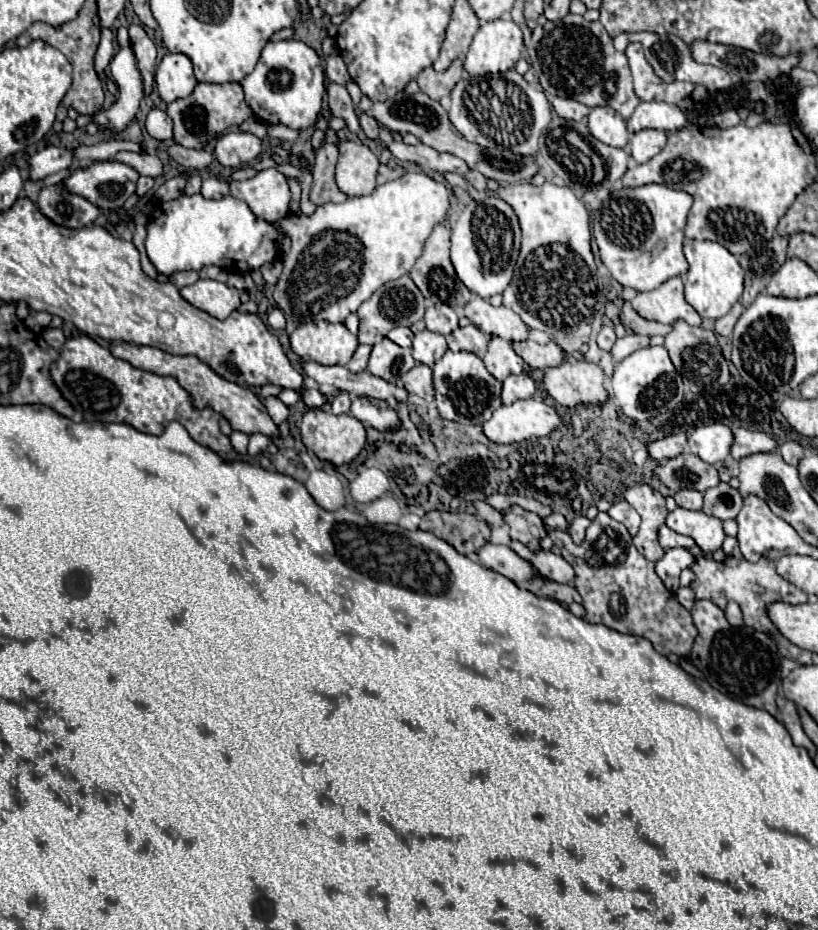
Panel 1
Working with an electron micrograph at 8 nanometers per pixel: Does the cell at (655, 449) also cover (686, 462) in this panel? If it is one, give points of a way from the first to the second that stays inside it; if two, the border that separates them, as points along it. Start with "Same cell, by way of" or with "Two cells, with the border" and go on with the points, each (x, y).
Two cells, with the border (655, 463), (665, 463), (666, 460), (670, 460), (670, 458), (675, 458), (676, 456), (678, 456), (678, 454), (681, 454), (686, 448)

